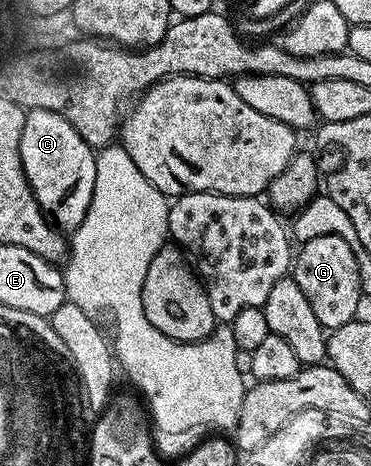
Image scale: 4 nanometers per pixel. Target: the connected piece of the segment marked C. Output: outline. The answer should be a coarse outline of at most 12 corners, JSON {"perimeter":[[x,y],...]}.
{"perimeter":[[26,111],[20,161],[40,209],[73,233],[95,148],[60,113]]}

